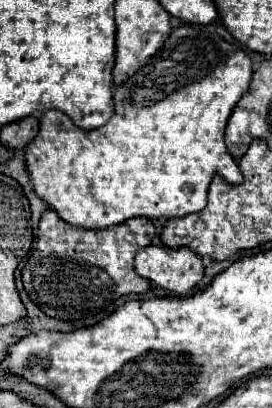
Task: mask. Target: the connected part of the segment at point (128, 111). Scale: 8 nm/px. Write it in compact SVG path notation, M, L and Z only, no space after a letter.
M181 25L181 27L173 29L171 35L167 37L163 49L155 57L151 57L149 63L139 69L139 73L135 73L127 83L123 83L121 87L115 89L115 95L113 95L115 113L113 113L113 117L109 119L107 125L97 127L93 131L83 131L83 129L75 127L73 121L67 119L67 115L63 111L51 109L51 111L43 113L43 117L41 117L43 123L39 121L39 135L29 143L27 151L25 151L27 169L29 169L29 175L31 175L31 183L33 183L35 193L45 203L49 203L63 221L67 221L69 225L75 225L75 227L85 227L85 229L107 229L107 227L123 223L131 217L155 219L155 217L183 217L183 215L189 215L189 213L199 213L205 207L205 193L207 193L207 187L209 187L213 175L219 173L219 175L225 177L227 183L233 183L233 185L243 183L243 175L241 175L241 169L239 169L237 161L227 153L223 133L225 133L227 121L233 113L233 107L247 93L251 79L253 79L253 63L251 63L249 55L243 49L223 41L219 35L209 33L207 29L197 27L197 25Z

